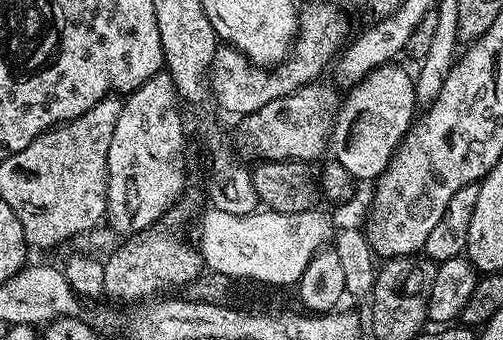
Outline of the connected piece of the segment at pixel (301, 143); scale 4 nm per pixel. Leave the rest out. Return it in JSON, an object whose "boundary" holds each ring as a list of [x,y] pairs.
{"boundary":[[[319,80],[311,82],[289,96],[269,100],[269,104],[265,104],[265,108],[257,108],[257,112],[242,115],[239,134],[248,152],[255,157],[253,159],[264,162],[295,159],[315,164],[323,153],[328,153],[331,128],[335,125],[337,113],[337,98],[335,102],[336,91],[330,85],[322,84]]]}

